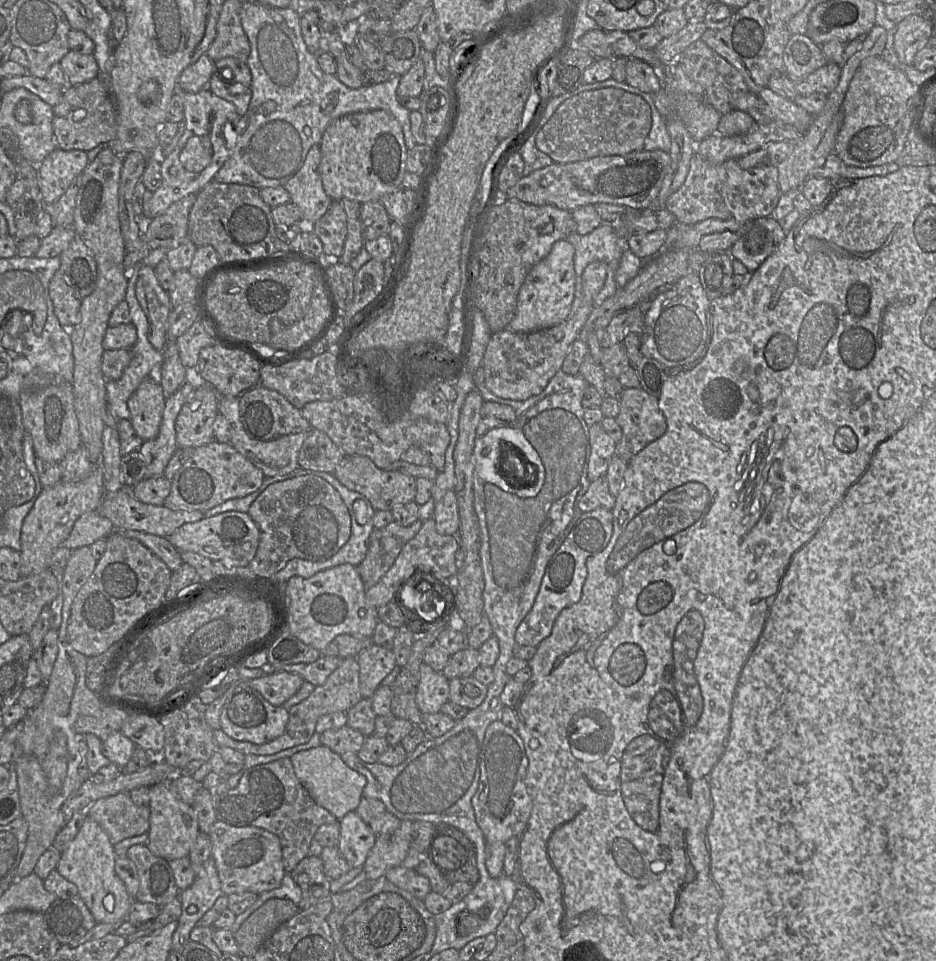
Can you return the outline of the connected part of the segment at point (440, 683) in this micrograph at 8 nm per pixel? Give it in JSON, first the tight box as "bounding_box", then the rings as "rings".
{"bounding_box":[416,663,449,715],"rings":[[[426,663],[420,666],[419,682],[416,692],[416,704],[423,715],[440,712],[444,703],[449,701],[449,680],[441,672],[433,670]]]}

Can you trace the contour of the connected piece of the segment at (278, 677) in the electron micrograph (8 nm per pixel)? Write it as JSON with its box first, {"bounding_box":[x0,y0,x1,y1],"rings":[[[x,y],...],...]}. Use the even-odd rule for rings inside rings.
{"bounding_box":[248,671,303,706],"rings":[[[274,671],[248,681],[273,706],[282,706],[298,692],[303,682],[301,675],[286,671]]]}

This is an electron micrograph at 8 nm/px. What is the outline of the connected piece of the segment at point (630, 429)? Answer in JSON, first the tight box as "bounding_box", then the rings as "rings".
{"bounding_box":[615,387,667,461],"rings":[[[641,387],[625,388],[620,399],[620,412],[615,417],[622,429],[615,454],[630,461],[667,429],[666,418],[659,408],[658,398]]]}

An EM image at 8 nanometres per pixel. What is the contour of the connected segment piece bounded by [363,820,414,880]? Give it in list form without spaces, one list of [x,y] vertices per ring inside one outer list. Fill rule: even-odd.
[[[401,820],[398,829],[392,834],[381,834],[376,837],[375,844],[363,865],[367,879],[374,880],[385,876],[389,869],[402,865],[410,848],[413,822]]]

